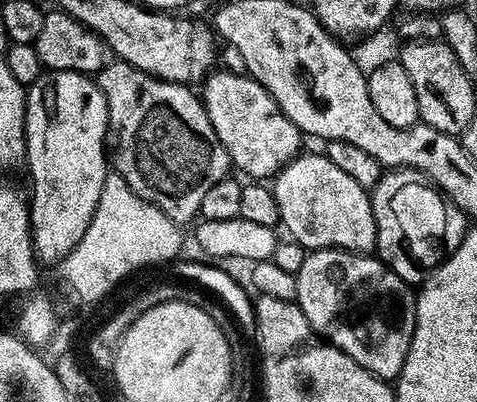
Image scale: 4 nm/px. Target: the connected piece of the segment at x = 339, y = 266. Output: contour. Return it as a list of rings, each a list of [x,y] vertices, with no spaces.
[[[324,248],[307,254],[304,266],[300,266],[298,271],[297,281],[296,303],[315,333],[323,341],[334,344],[344,354],[348,354],[353,363],[364,366],[364,370],[374,376],[387,382],[397,381],[404,366],[404,358],[408,358],[414,333],[415,289],[405,284],[387,264],[373,255],[343,252],[337,248]]]

